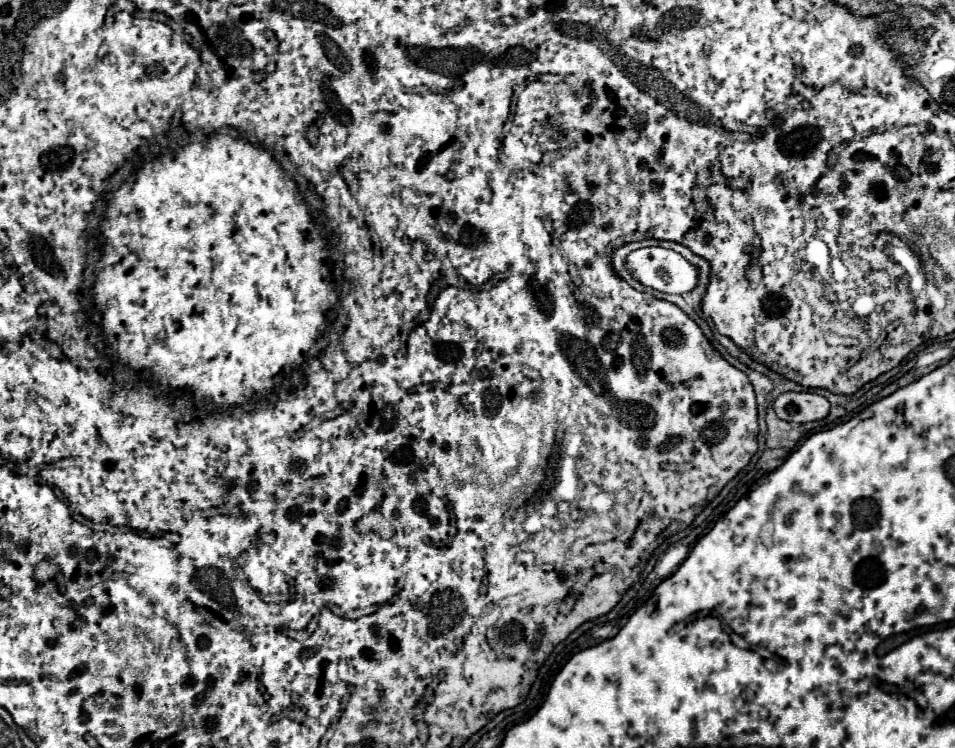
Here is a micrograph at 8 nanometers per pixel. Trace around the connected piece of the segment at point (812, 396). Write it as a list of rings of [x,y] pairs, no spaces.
[[[784,392],[774,402],[776,416],[786,422],[814,422],[824,420],[830,412],[830,404],[816,392]]]

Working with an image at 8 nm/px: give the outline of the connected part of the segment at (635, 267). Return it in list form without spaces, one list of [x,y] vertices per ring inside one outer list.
[[[640,248],[628,256],[628,270],[644,286],[668,294],[688,294],[698,284],[700,270],[682,254],[666,248]]]

